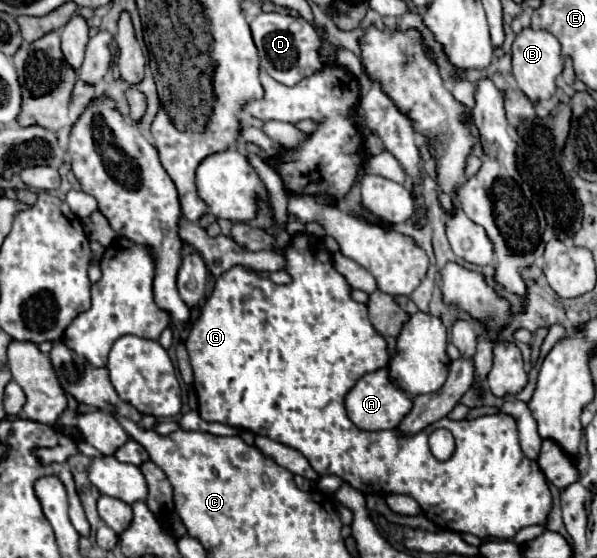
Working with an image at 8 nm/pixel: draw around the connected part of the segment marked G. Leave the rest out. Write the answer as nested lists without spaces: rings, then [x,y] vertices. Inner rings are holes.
[[[302,233],[300,237],[296,237],[296,239],[290,241],[290,245],[284,249],[284,255],[286,255],[286,271],[292,275],[292,283],[288,283],[288,285],[276,285],[276,283],[272,283],[268,279],[262,279],[256,271],[252,271],[252,269],[244,267],[244,265],[236,265],[236,267],[232,267],[230,271],[222,273],[216,279],[210,297],[204,301],[204,305],[200,309],[200,317],[194,323],[194,327],[192,327],[192,331],[190,331],[188,339],[186,339],[186,349],[188,349],[190,363],[192,363],[192,369],[194,369],[194,389],[196,389],[196,395],[198,395],[198,403],[202,403],[202,419],[204,421],[216,421],[216,423],[234,425],[234,427],[240,427],[240,429],[248,429],[248,431],[252,431],[256,435],[266,435],[266,437],[270,437],[270,439],[274,439],[278,443],[284,443],[284,445],[300,451],[320,475],[338,475],[342,481],[350,483],[354,489],[360,489],[364,495],[370,495],[370,493],[378,493],[378,495],[390,495],[390,493],[412,495],[420,503],[424,515],[432,523],[436,523],[438,527],[448,529],[448,531],[472,533],[472,535],[476,535],[480,539],[492,539],[492,537],[494,539],[512,539],[522,527],[544,523],[546,517],[548,517],[548,511],[552,507],[552,495],[550,495],[548,481],[546,481],[540,465],[536,461],[528,459],[522,453],[522,449],[520,449],[518,429],[516,429],[514,417],[510,417],[506,413],[484,415],[484,417],[478,417],[478,419],[472,419],[472,421],[468,421],[468,419],[464,419],[464,421],[452,421],[452,419],[444,417],[444,419],[428,425],[426,429],[422,429],[420,433],[416,433],[412,437],[402,437],[398,431],[362,431],[362,429],[358,429],[346,417],[346,409],[344,409],[344,397],[346,397],[346,393],[354,387],[354,383],[362,375],[386,367],[386,363],[388,363],[386,341],[374,331],[372,323],[368,321],[366,305],[356,303],[350,297],[352,287],[334,269],[332,257],[326,251],[326,247],[324,247],[324,243],[322,243],[320,237]],[[440,427],[450,429],[452,435],[454,435],[454,439],[456,439],[456,451],[454,451],[452,459],[448,459],[448,461],[438,461],[432,455],[430,447],[428,447],[430,433],[436,431],[436,429],[440,429]]]

